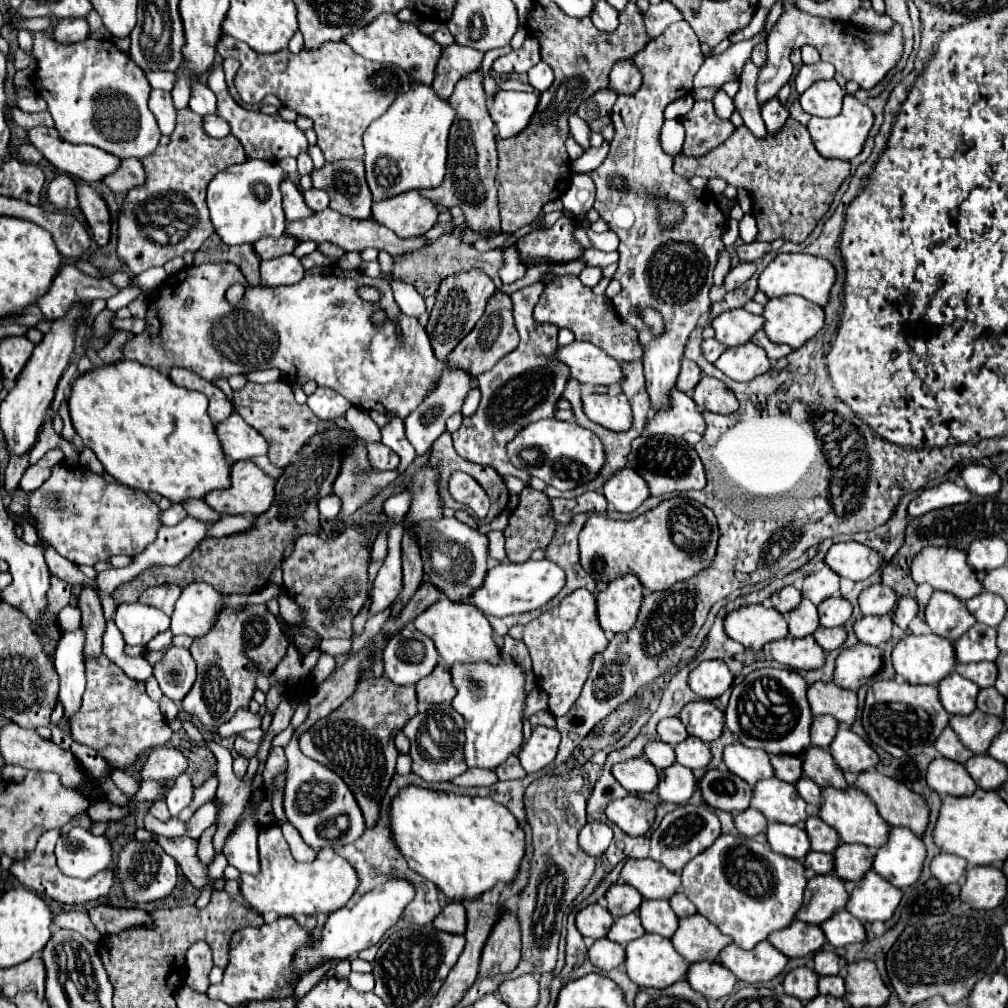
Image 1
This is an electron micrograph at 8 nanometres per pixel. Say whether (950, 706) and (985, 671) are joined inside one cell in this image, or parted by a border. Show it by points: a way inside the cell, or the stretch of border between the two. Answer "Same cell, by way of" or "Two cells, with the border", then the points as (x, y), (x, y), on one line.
Two cells, with the border (954, 671), (957, 671), (959, 674), (961, 674), (961, 676), (964, 676), (965, 678), (972, 680), (980, 689)

